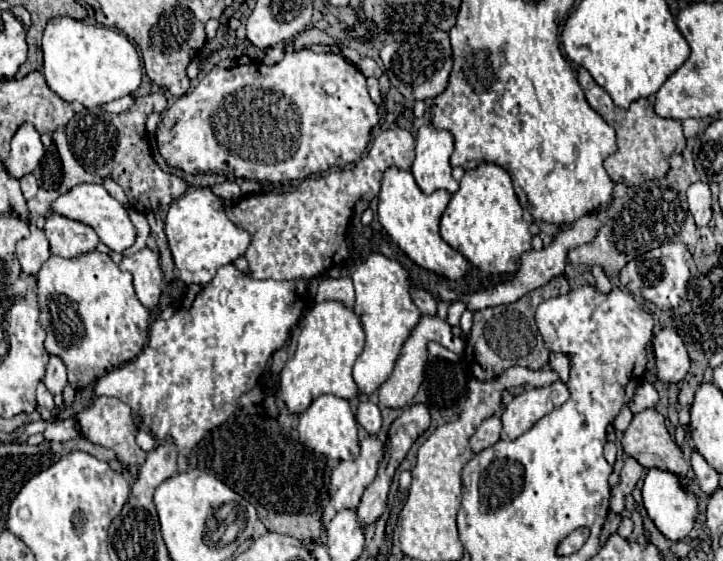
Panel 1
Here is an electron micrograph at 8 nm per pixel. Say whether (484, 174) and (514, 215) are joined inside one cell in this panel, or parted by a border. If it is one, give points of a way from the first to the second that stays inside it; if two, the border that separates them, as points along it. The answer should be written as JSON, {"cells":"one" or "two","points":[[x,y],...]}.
{"cells":"one","points":[[496,176],[498,190]]}

